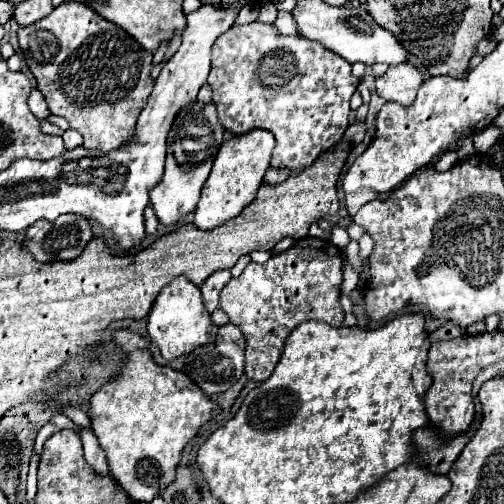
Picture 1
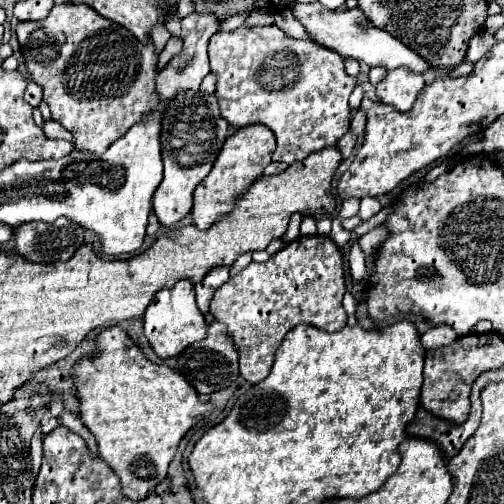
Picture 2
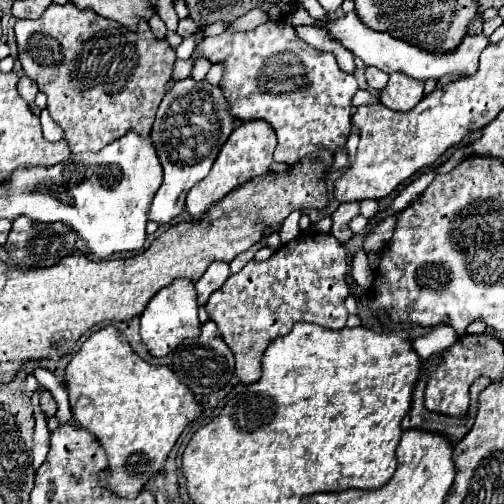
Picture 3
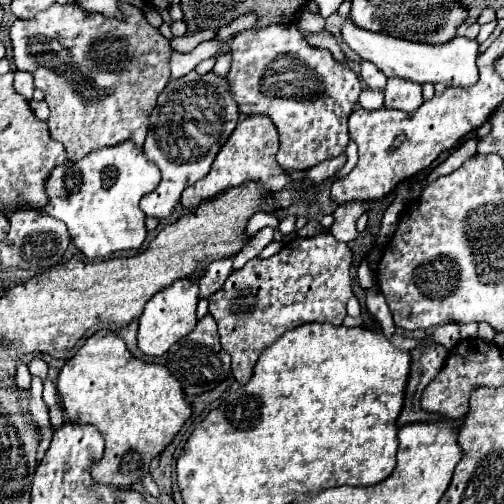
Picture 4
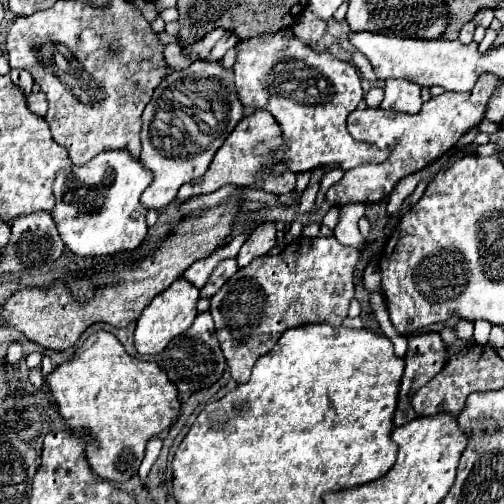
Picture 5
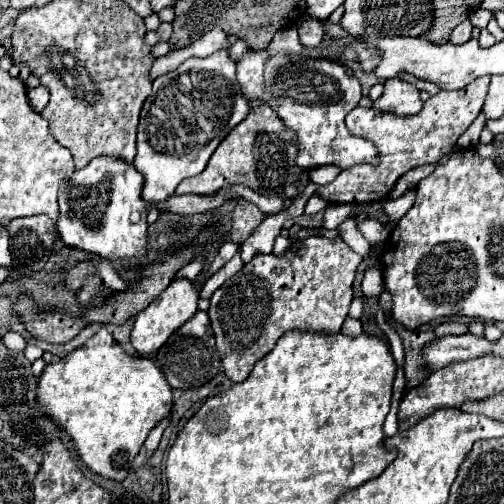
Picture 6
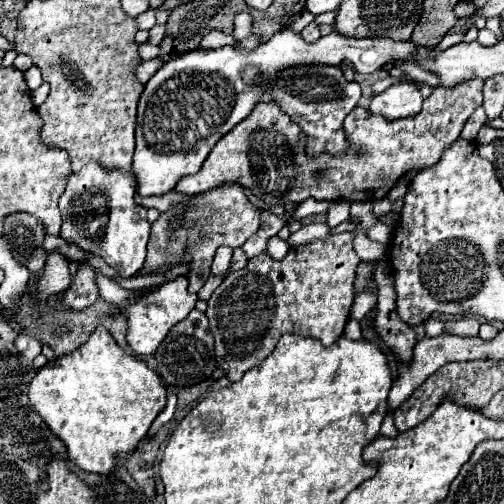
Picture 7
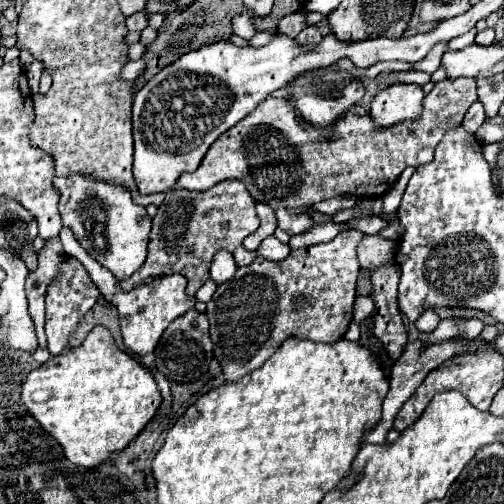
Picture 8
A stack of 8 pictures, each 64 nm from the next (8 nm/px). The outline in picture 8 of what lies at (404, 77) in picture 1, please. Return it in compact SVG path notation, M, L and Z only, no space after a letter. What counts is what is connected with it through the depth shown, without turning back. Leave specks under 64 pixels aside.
M392 84L374 96L370 116L386 128L402 120L412 120L422 112L422 98L424 92L418 84Z

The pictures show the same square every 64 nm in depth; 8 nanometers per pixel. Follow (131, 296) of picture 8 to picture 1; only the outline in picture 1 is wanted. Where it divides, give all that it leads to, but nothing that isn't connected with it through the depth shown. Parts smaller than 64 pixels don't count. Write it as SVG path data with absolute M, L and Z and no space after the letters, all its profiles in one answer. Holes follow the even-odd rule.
M184 276L170 282L160 296L156 298L150 314L148 314L148 334L150 340L154 340L166 360L174 360L182 354L192 352L198 346L212 344L216 338L216 326L212 324L210 312L204 306L204 300L200 296L200 288L186 280ZM208 328L210 328L210 340L208 340Z

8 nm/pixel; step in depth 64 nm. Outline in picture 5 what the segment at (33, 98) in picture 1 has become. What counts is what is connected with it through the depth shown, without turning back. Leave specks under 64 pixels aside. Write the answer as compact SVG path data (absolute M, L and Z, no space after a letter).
M12 70L10 76L12 76L12 82L14 82L26 96L32 92L34 80L32 80L32 76L30 76L28 72L24 72L24 70Z

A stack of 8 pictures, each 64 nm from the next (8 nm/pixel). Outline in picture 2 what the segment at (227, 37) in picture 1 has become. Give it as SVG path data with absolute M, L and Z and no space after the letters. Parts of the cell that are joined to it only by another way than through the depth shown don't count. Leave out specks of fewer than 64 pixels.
M276 24L242 26L232 32L218 32L216 36L212 36L208 52L210 68L216 74L216 98L220 104L222 118L236 130L250 124L268 126L278 142L272 158L274 162L284 162L288 166L294 162L302 162L312 152L336 146L338 140L348 132L348 98L358 80L346 74L344 60L338 52L322 48L312 40L294 40L286 36Z

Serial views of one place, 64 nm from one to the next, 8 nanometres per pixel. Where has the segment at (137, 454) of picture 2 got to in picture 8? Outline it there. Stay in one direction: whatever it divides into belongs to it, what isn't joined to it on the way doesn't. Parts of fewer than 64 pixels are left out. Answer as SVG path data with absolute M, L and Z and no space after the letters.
M96 326L84 344L52 356L28 374L22 402L42 428L60 442L70 462L98 468L146 428L162 404L162 394L152 372L120 350L108 328Z

